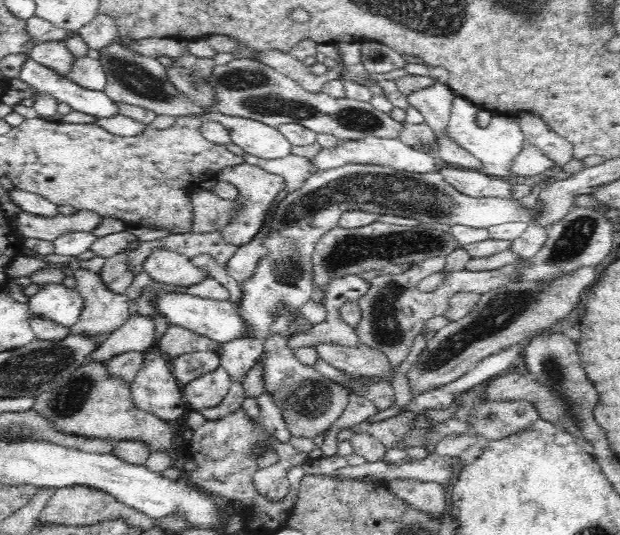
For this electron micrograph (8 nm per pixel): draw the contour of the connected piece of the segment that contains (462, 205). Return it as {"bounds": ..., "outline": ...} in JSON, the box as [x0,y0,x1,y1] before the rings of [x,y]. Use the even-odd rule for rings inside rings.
{"bounds":[217,164,537,381],"outline":[[[349,164],[340,168],[317,171],[311,175],[299,187],[297,191],[287,192],[285,198],[279,203],[276,211],[273,213],[273,222],[271,223],[271,233],[264,243],[267,250],[267,257],[259,261],[253,278],[241,282],[243,287],[243,299],[239,305],[235,305],[239,316],[245,319],[249,326],[249,333],[245,338],[231,341],[223,344],[217,351],[220,366],[231,376],[232,381],[243,381],[247,373],[253,369],[257,361],[263,359],[265,341],[272,335],[269,326],[273,322],[272,311],[279,303],[285,307],[297,308],[300,313],[300,307],[311,300],[313,295],[314,270],[312,259],[315,247],[320,237],[334,229],[338,225],[343,214],[349,211],[365,211],[371,214],[397,215],[409,220],[415,219],[422,224],[433,225],[441,223],[447,225],[464,225],[472,228],[491,228],[503,223],[523,222],[528,225],[537,221],[537,212],[535,209],[523,209],[521,203],[517,204],[517,199],[503,199],[502,197],[473,197],[469,193],[457,191],[453,184],[447,183],[439,171],[429,173],[411,173],[409,171],[399,171],[393,167],[382,166],[380,168],[374,165]]]}

